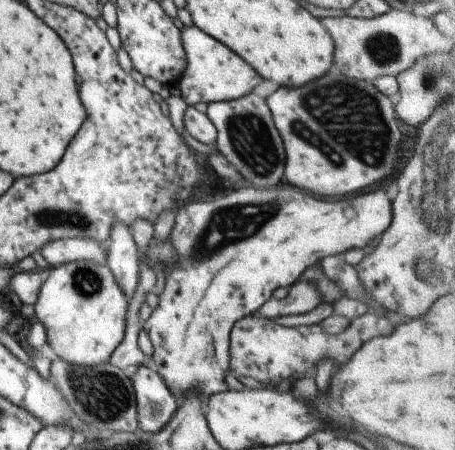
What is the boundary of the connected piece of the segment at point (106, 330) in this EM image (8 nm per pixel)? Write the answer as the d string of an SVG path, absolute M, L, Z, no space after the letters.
M74 261L43 272L35 320L44 326L47 343L58 358L70 365L98 366L108 363L112 352L124 339L129 301L116 284L107 265L94 261Z

